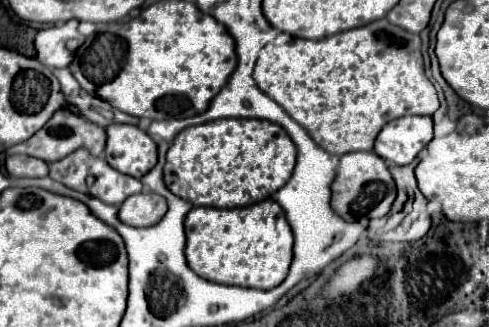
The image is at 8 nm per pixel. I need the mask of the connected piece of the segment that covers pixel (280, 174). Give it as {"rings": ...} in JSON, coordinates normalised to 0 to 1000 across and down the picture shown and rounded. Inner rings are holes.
{"rings":[[[458,361],[376,391],[339,471],[339,575],[397,630],[491,636],[552,606],[589,557],[605,502],[605,446],[577,385],[548,367]]]}

